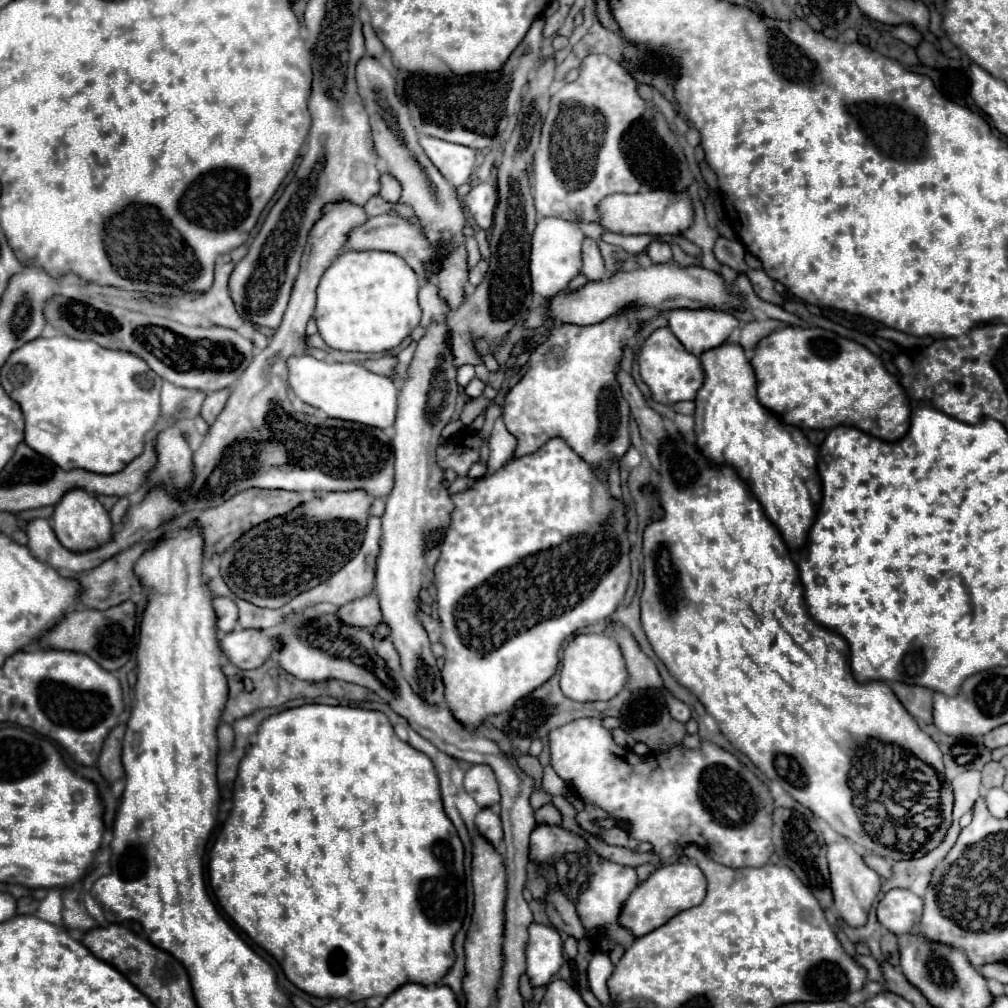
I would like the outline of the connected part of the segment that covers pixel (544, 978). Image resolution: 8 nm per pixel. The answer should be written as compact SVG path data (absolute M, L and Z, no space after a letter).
M530 924L526 944L526 974L532 986L546 986L564 964L562 938L552 926Z

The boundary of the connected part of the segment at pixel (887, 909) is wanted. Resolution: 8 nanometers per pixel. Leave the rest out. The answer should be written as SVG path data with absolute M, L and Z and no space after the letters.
M894 888L878 904L878 922L896 936L914 930L922 918L922 898L910 890Z

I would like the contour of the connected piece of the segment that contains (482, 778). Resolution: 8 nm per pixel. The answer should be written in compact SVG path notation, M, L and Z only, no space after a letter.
M474 764L464 776L464 790L480 804L480 808L492 808L500 802L498 782L490 766Z

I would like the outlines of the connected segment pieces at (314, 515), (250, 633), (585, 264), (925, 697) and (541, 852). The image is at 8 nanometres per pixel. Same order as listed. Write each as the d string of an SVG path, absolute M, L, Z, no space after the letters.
M364 490L330 492L300 504L286 516L254 526L220 556L224 582L238 598L256 606L284 606L294 596L328 580L358 554L364 540L370 504L372 496Z
M238 630L224 634L220 640L222 654L238 668L250 670L264 664L264 660L280 648L276 638L262 636L260 630Z
M586 238L584 246L582 246L582 270L580 272L588 278L588 282L598 282L598 280L606 278L602 254L598 250L598 244L590 238Z
M892 682L890 688L914 718L932 722L932 690L924 686L908 686L902 682Z
M536 826L530 836L530 860L534 862L554 864L554 858L562 858L562 854L570 850L584 854L588 848L580 836L560 826Z

